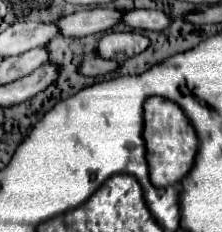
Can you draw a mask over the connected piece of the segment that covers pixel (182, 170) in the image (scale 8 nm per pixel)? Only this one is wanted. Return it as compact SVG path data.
M149 97L143 105L143 141L145 141L145 159L149 165L149 179L153 187L167 187L181 181L193 167L199 139L189 119L169 99Z

